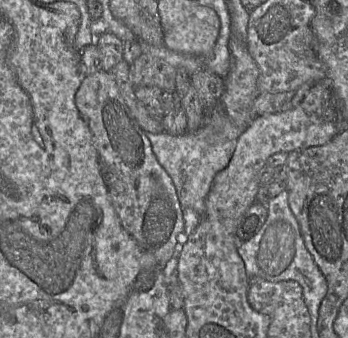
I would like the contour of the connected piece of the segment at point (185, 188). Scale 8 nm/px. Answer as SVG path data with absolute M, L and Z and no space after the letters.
M220 104L214 108L214 117L196 132L186 132L181 136L172 136L166 132L159 134L145 132L158 163L174 184L181 208L190 208L200 217L205 213L205 200L215 175L227 167L239 136L246 129L237 126Z

